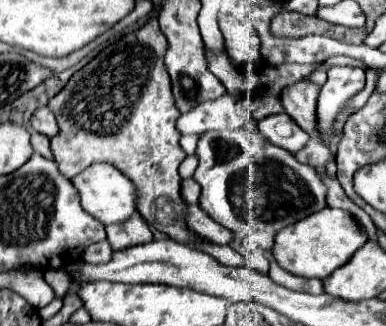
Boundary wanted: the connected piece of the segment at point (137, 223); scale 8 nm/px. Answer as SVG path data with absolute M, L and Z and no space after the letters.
M138 212L124 224L106 226L106 234L108 234L106 240L110 242L114 252L152 240L152 232L150 232L148 224L144 222L144 218Z

